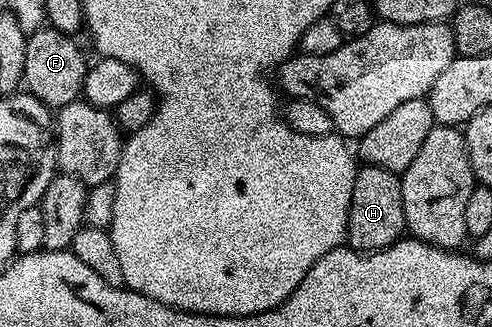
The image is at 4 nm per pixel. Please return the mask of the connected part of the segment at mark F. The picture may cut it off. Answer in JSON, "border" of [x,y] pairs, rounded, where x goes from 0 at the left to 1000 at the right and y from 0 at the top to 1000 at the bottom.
{"border":[[[85,86],[69,92],[55,113],[55,187],[47,193],[49,272],[67,287],[89,324],[122,330],[159,309],[173,254],[177,187],[173,165],[157,144],[154,113],[130,104],[126,92]]]}

